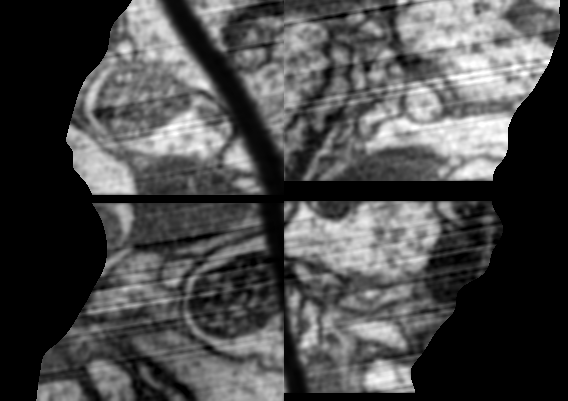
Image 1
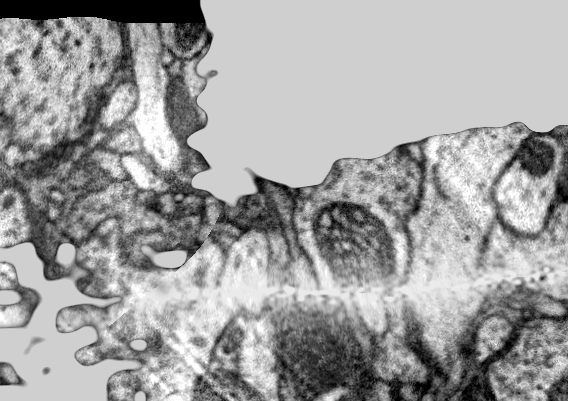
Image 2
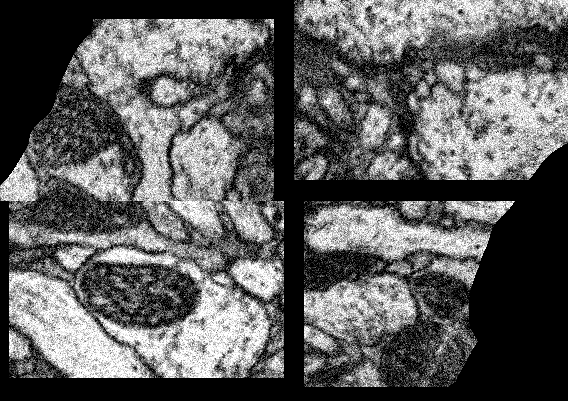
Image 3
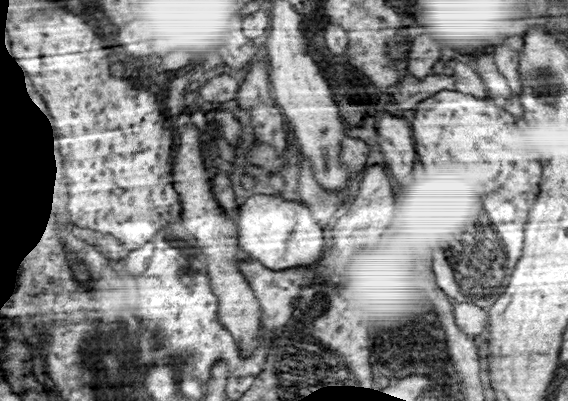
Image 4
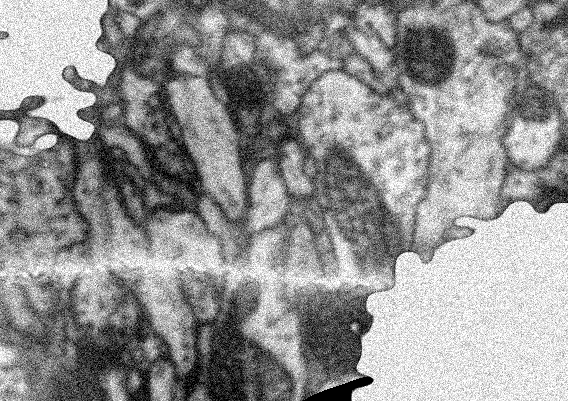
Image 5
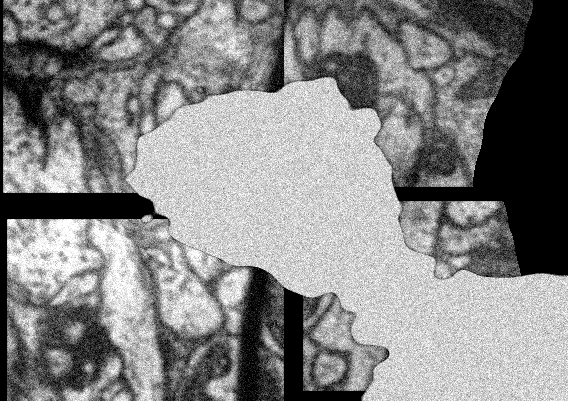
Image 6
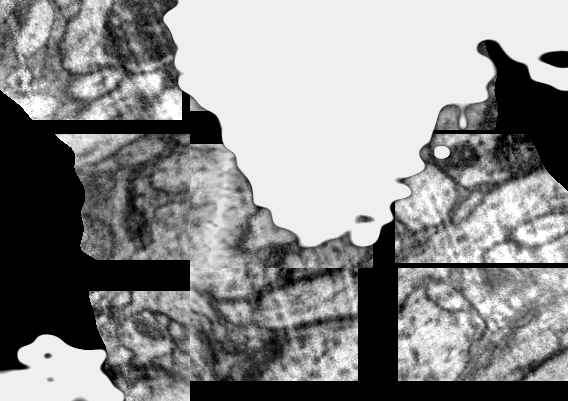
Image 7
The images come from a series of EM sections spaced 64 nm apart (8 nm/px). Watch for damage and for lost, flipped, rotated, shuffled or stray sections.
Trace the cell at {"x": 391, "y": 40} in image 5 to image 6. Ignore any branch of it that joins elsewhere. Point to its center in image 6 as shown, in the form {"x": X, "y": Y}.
{"x": 307, "y": 28}

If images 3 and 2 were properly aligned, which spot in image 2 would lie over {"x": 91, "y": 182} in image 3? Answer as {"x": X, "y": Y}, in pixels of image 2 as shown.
{"x": 268, "y": 370}

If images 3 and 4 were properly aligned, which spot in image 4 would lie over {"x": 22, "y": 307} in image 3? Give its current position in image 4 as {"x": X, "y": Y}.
{"x": 537, "y": 336}

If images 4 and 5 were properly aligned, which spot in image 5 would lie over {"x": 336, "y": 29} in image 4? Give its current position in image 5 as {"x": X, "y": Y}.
{"x": 176, "y": 41}

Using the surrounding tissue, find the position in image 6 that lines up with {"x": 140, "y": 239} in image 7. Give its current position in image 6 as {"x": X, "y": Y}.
{"x": 239, "y": 14}

